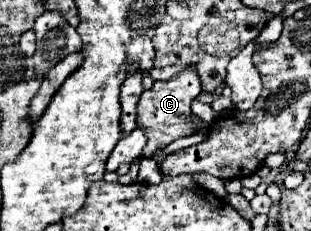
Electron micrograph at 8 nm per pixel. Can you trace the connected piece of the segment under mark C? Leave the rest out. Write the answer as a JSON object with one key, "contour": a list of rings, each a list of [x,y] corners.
{"contour":[[[188,67],[188,69],[182,69],[176,77],[168,79],[168,81],[154,81],[152,89],[142,93],[140,103],[138,103],[138,127],[148,131],[148,143],[144,147],[144,157],[154,155],[156,149],[172,143],[178,137],[194,133],[194,129],[188,121],[188,117],[192,115],[190,103],[194,97],[200,95],[200,91],[202,91],[200,77],[196,73],[196,69]]]}

